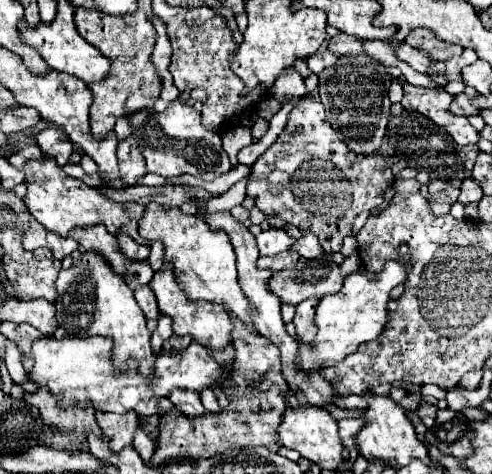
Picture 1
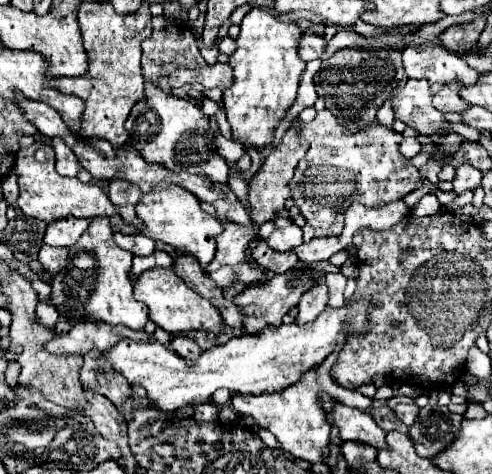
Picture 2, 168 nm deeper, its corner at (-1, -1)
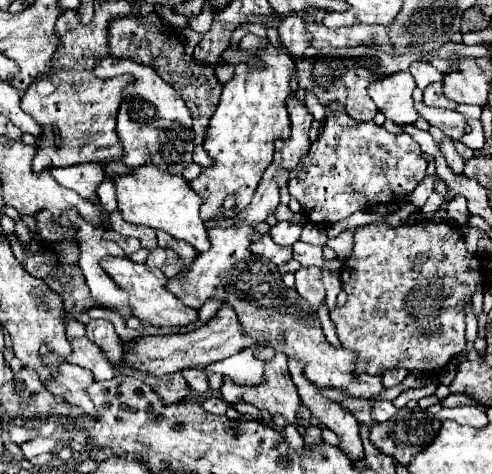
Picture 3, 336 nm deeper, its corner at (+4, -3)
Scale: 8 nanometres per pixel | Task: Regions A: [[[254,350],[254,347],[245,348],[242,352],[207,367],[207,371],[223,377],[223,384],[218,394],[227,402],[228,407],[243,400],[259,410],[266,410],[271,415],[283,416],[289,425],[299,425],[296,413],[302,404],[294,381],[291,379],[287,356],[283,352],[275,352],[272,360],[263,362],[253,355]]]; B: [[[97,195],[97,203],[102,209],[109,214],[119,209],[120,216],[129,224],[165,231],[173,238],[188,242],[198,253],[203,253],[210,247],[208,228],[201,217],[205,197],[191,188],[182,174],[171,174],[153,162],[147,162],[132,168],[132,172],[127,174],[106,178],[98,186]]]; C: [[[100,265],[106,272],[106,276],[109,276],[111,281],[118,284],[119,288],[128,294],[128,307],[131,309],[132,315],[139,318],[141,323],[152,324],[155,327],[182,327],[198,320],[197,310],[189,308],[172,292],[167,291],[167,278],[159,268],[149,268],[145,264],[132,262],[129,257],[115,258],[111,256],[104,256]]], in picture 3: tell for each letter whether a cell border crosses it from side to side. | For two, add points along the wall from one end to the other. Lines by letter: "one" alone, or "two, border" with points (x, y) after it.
A: two, border (264, 362), (262, 364), (263, 380), (256, 384), (237, 383), (227, 376), (223, 377)
B: two, border (110, 179), (114, 186), (118, 208)
C: one

